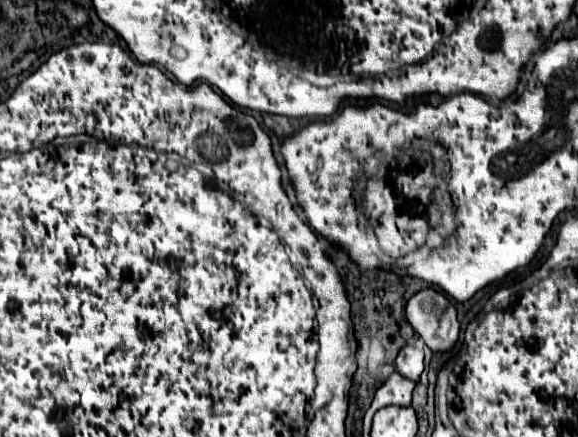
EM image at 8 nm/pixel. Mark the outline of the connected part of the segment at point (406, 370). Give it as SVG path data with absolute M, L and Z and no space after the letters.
M407 345L401 349L401 353L397 355L395 361L395 371L407 379L411 379L413 383L419 381L421 373L423 373L423 351Z

